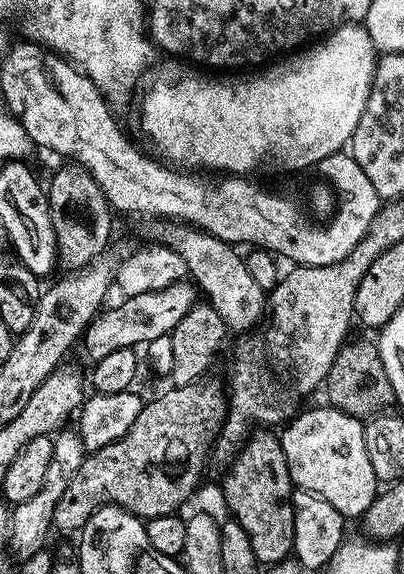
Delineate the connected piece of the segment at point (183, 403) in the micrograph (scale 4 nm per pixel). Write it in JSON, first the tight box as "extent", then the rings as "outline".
{"extent":[54,379,229,534],"outline":[[[208,379],[192,383],[195,389],[186,389],[184,385],[170,387],[160,397],[148,400],[141,415],[137,415],[137,423],[129,427],[121,440],[96,453],[87,453],[77,475],[65,487],[65,495],[57,499],[54,528],[74,534],[82,530],[101,505],[120,505],[140,519],[179,511],[198,487],[210,439],[220,432],[227,416],[229,397],[224,386],[222,389],[217,380]]]}

